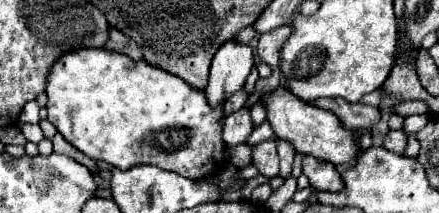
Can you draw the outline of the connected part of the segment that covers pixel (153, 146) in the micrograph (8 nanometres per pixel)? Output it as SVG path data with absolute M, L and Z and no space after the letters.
M82 48L66 52L52 66L46 78L48 120L80 152L98 162L108 162L120 170L138 164L152 164L180 176L200 180L218 172L224 164L226 144L222 140L222 108L210 108L204 92L188 88L182 78L150 64L134 62L124 54L106 48Z

